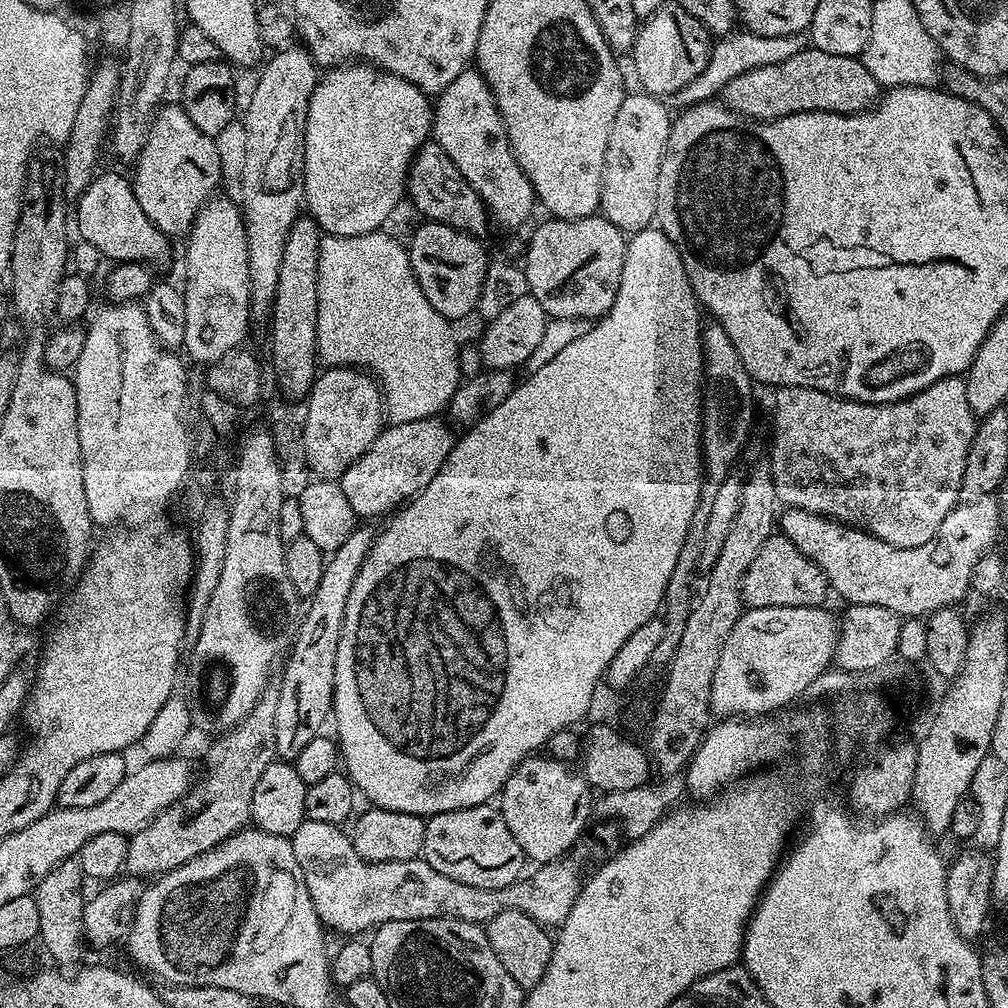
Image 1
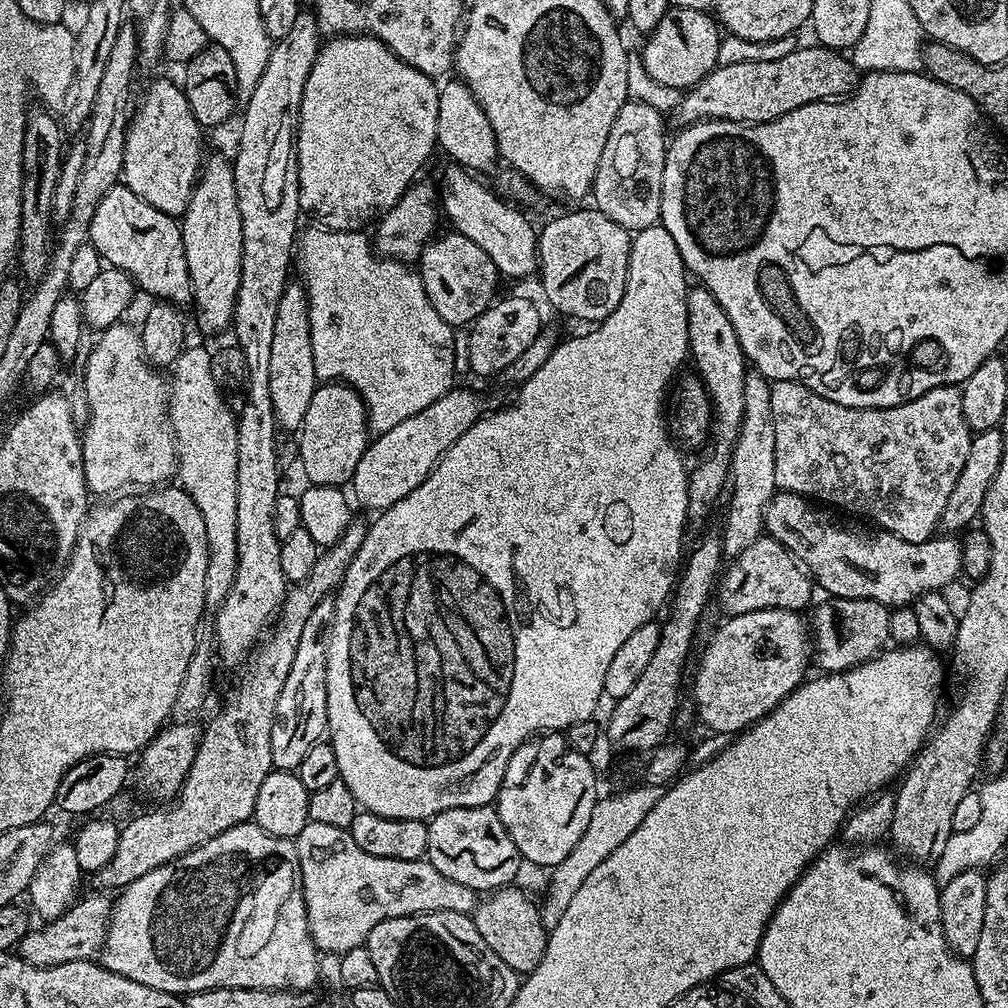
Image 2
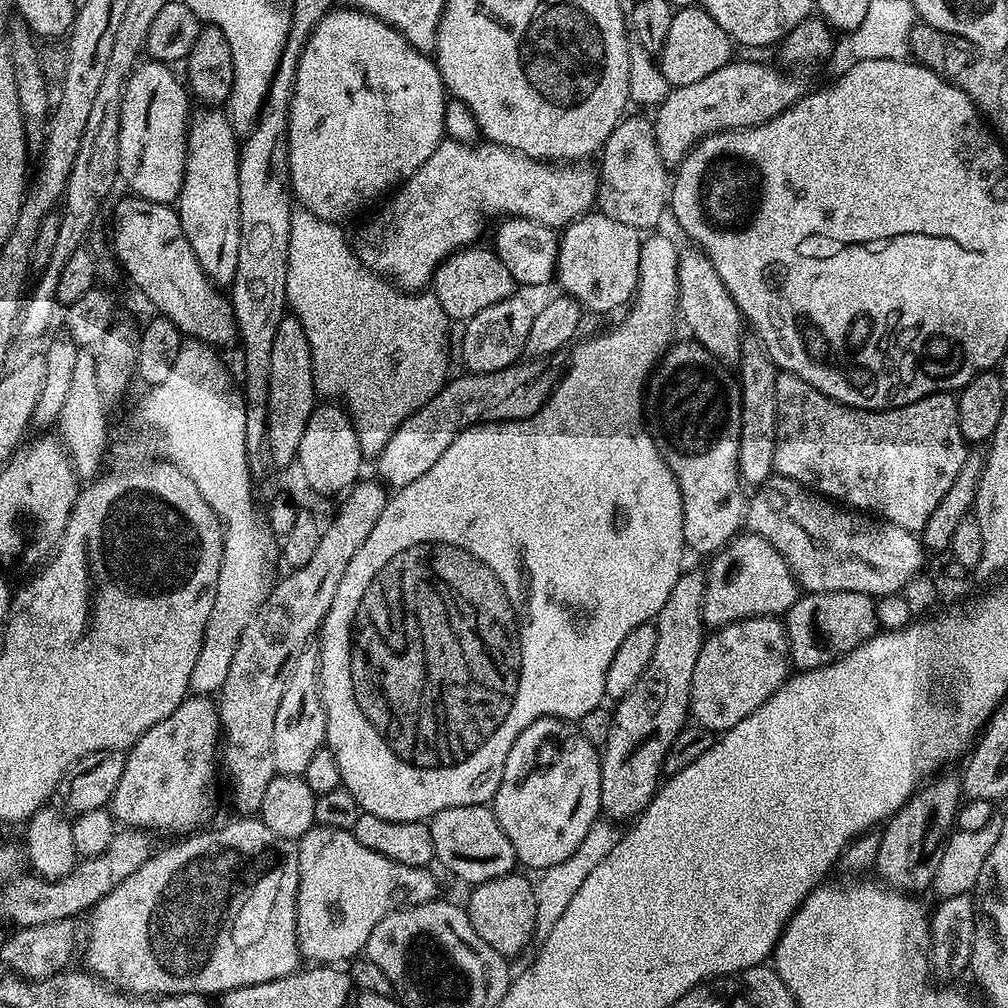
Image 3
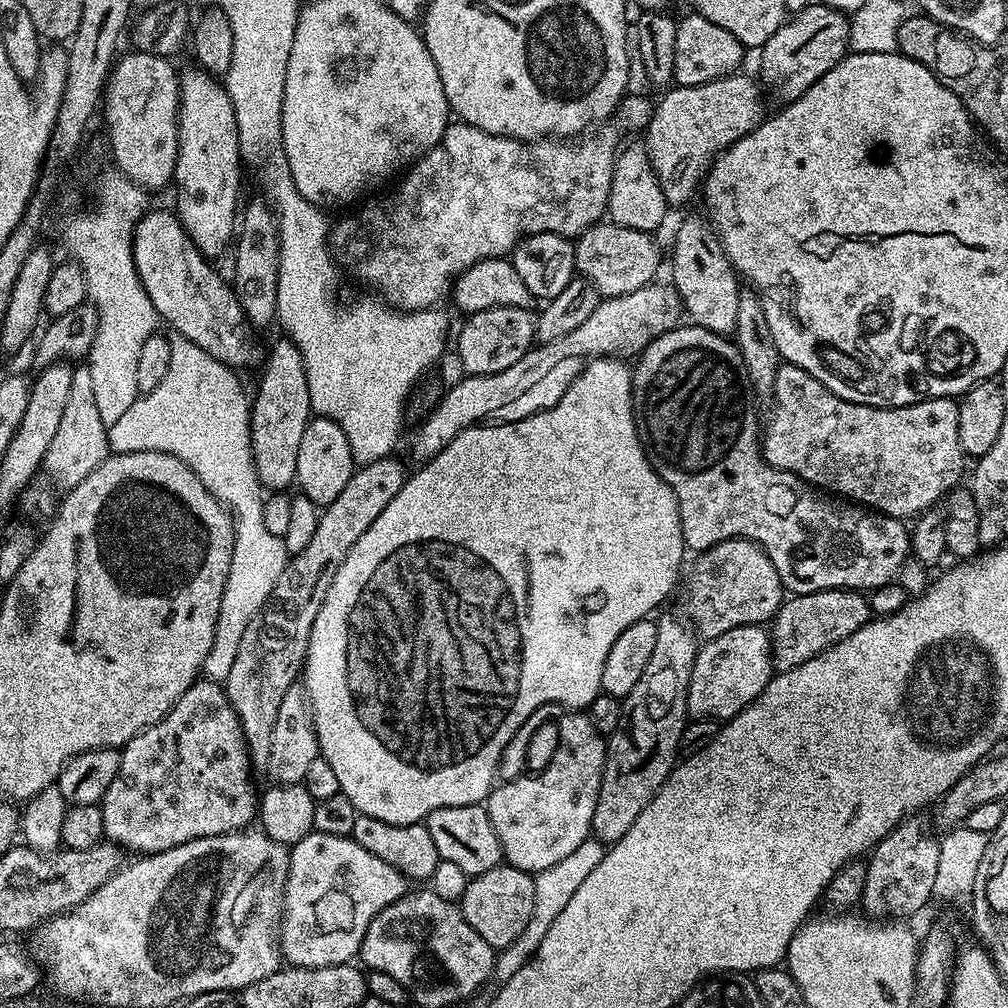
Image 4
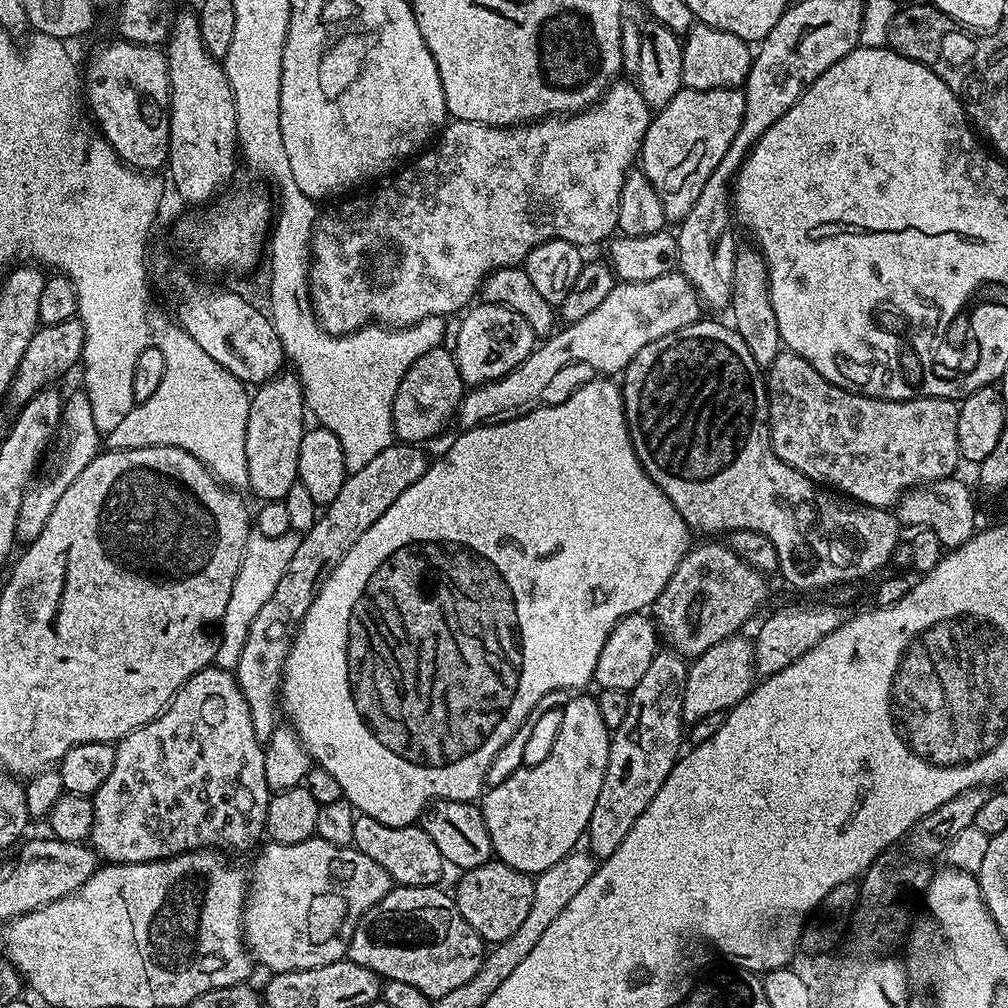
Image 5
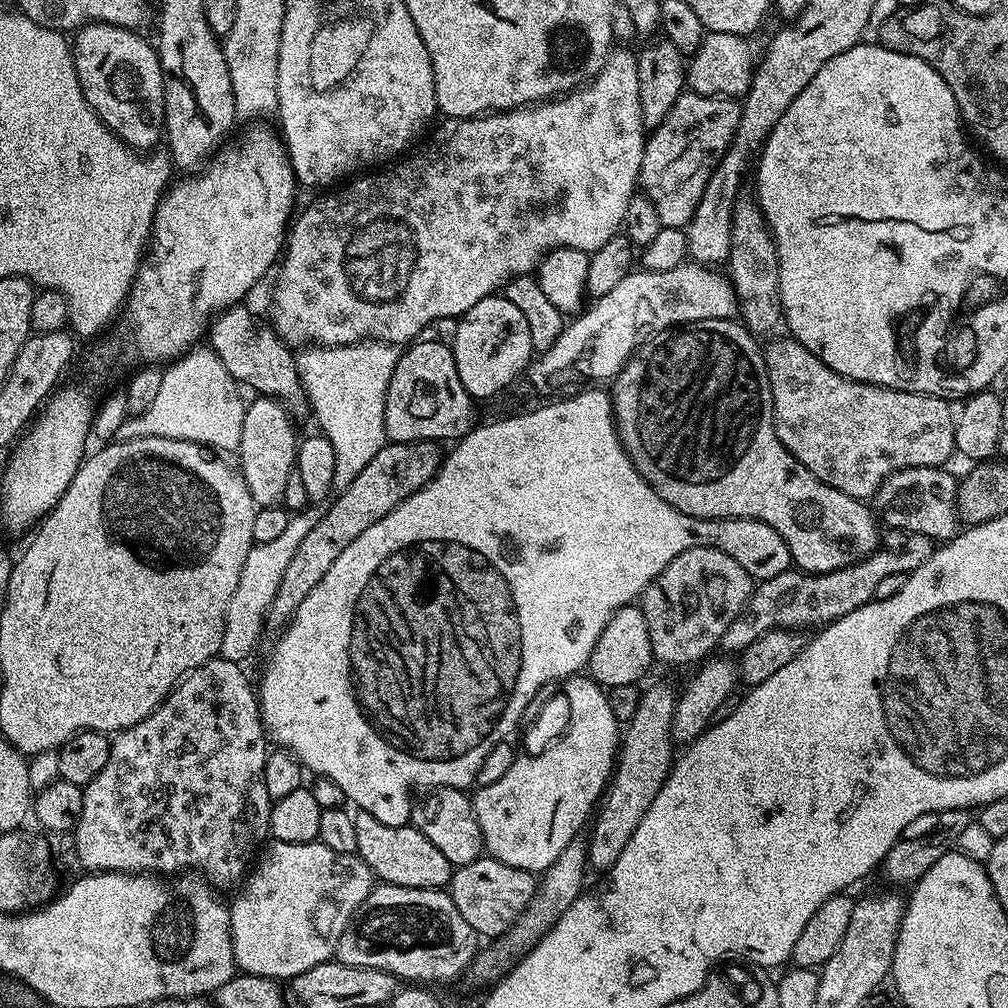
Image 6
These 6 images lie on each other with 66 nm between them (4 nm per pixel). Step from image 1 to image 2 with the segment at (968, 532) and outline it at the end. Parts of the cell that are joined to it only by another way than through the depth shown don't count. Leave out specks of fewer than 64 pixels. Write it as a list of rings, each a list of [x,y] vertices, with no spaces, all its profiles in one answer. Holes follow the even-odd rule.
[[[777,491],[768,504],[768,513],[764,515],[764,526],[767,535],[773,536],[791,556],[795,556],[813,581],[819,587],[821,584],[828,591],[825,593],[829,597],[837,600],[866,598],[889,606],[908,606],[923,592],[947,589],[947,584],[956,575],[959,577],[962,572],[962,544],[955,535],[936,534],[932,539],[921,544],[906,542],[893,532],[886,532],[882,528],[869,526],[864,522],[853,522],[813,502],[809,497],[799,496],[793,492]]]

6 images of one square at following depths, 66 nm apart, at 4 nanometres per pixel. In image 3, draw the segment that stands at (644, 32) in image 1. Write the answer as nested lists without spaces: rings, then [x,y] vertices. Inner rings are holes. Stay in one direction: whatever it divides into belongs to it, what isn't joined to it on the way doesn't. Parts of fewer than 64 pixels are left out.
[[[677,8],[672,13],[666,42],[658,54],[658,67],[672,86],[690,86],[690,82],[698,82],[730,63],[734,56],[732,48],[734,49],[734,41],[728,37],[726,30],[722,30],[722,26],[718,26],[718,22],[714,22],[714,18],[710,18],[705,8]]]

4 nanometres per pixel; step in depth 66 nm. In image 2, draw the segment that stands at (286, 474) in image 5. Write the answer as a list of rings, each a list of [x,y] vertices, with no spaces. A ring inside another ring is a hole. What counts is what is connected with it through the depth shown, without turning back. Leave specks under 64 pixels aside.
[[[289,282],[284,288],[282,299],[278,302],[278,318],[274,322],[274,339],[270,349],[270,402],[274,406],[274,418],[281,429],[295,433],[306,418],[306,410],[310,410],[310,398],[314,398],[314,390],[318,386],[314,374],[314,346],[310,346],[310,310],[304,285]]]

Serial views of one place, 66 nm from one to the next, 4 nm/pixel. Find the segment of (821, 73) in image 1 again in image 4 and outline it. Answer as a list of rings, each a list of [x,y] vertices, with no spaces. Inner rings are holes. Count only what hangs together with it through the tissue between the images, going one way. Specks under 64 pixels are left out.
[[[740,75],[723,76],[714,82],[698,86],[669,87],[665,91],[669,92],[661,98],[660,104],[658,100],[653,107],[652,117],[646,129],[646,147],[650,162],[654,166],[654,174],[658,174],[658,182],[662,186],[662,194],[668,205],[684,204],[695,190],[697,193],[713,160],[734,141],[741,140],[745,134],[754,131],[765,115],[763,100],[766,100],[766,96],[761,85],[753,77],[752,81],[750,77]]]

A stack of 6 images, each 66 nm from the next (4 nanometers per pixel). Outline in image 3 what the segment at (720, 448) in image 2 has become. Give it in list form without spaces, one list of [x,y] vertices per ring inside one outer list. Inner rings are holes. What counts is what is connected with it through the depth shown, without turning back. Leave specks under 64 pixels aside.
[[[695,246],[681,247],[678,258],[678,316],[688,327],[687,335],[701,344],[717,361],[739,361],[740,341],[746,335],[746,324],[742,319],[734,298],[730,298],[730,290],[722,286],[722,278],[718,278],[718,270],[710,262],[710,258]]]

